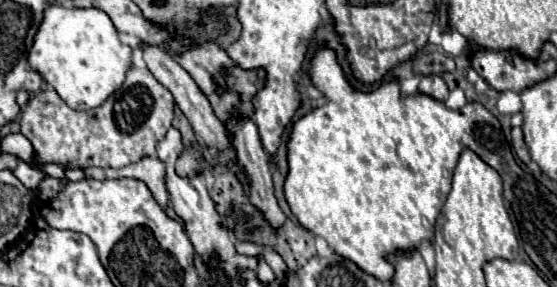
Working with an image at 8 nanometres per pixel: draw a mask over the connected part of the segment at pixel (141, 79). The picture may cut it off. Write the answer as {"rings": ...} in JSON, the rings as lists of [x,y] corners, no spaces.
{"rings":[[[132,66],[120,90],[116,90],[102,106],[92,110],[72,110],[54,92],[38,92],[20,114],[24,136],[34,146],[36,162],[54,162],[64,168],[122,168],[144,156],[156,158],[156,142],[160,142],[174,118],[172,94],[148,72],[148,68]]]}

